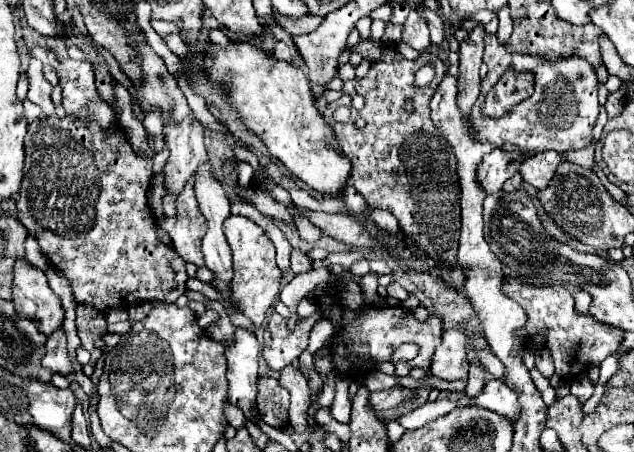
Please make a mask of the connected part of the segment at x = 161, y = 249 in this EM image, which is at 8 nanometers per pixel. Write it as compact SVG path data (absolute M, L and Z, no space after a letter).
M67 114L65 118L53 118L53 122L43 118L43 120L35 120L27 126L27 136L25 136L25 178L23 178L23 184L21 184L21 192L17 196L17 210L19 210L17 218L19 218L19 222L39 242L41 250L49 256L51 264L67 276L67 280L73 288L73 296L79 304L91 304L99 312L105 312L109 308L129 308L131 304L141 302L141 300L175 302L187 290L185 288L187 274L185 274L185 262L175 254L173 246L159 240L157 228L155 228L155 218L153 218L153 212L147 204L147 190L149 190L149 182L153 178L153 156L137 154L131 148L131 144L129 144L123 130L115 130L115 128L101 130L99 128L99 142L93 142L93 140L95 140L95 126L89 126L85 120L75 118L75 114Z

